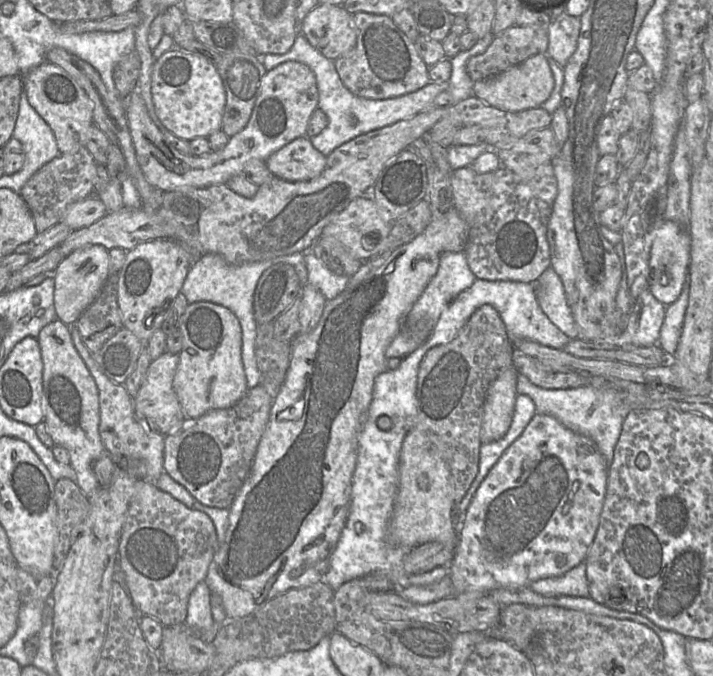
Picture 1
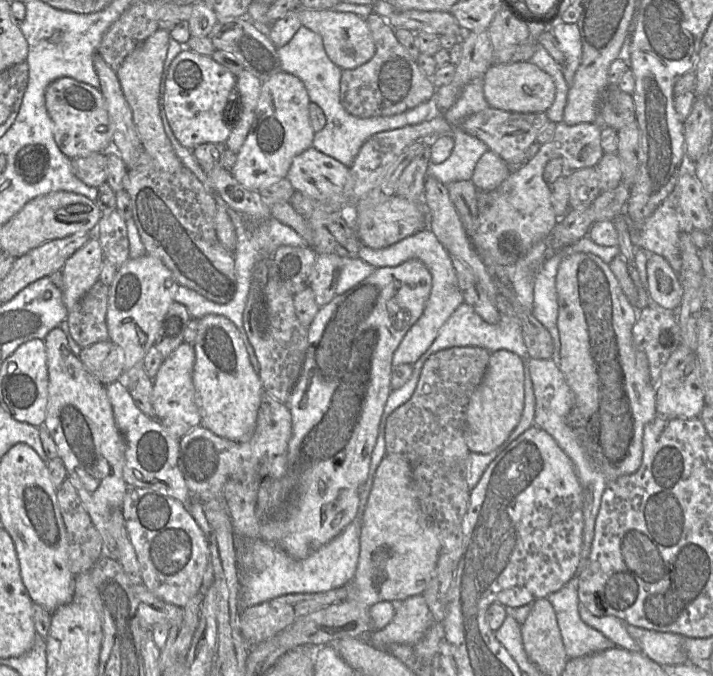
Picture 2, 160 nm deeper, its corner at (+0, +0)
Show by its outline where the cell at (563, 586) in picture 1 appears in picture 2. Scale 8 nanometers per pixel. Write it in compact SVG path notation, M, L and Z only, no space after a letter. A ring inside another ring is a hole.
M575 577L561 589L550 594L548 599L555 610L565 652L569 659L606 649L622 648L615 646L602 633L581 619L578 581Z

